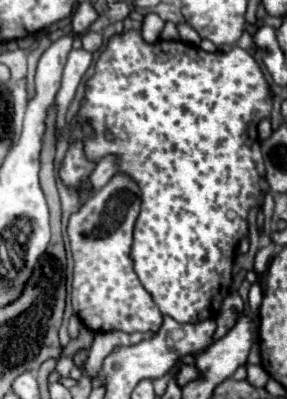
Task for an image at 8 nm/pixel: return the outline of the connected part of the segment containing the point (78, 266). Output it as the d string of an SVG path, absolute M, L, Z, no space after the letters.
M114 174L112 180L88 198L70 216L68 240L74 258L74 282L72 282L72 308L74 314L94 332L158 332L162 314L156 308L152 296L140 284L132 260L132 230L140 212L140 188L124 176Z

